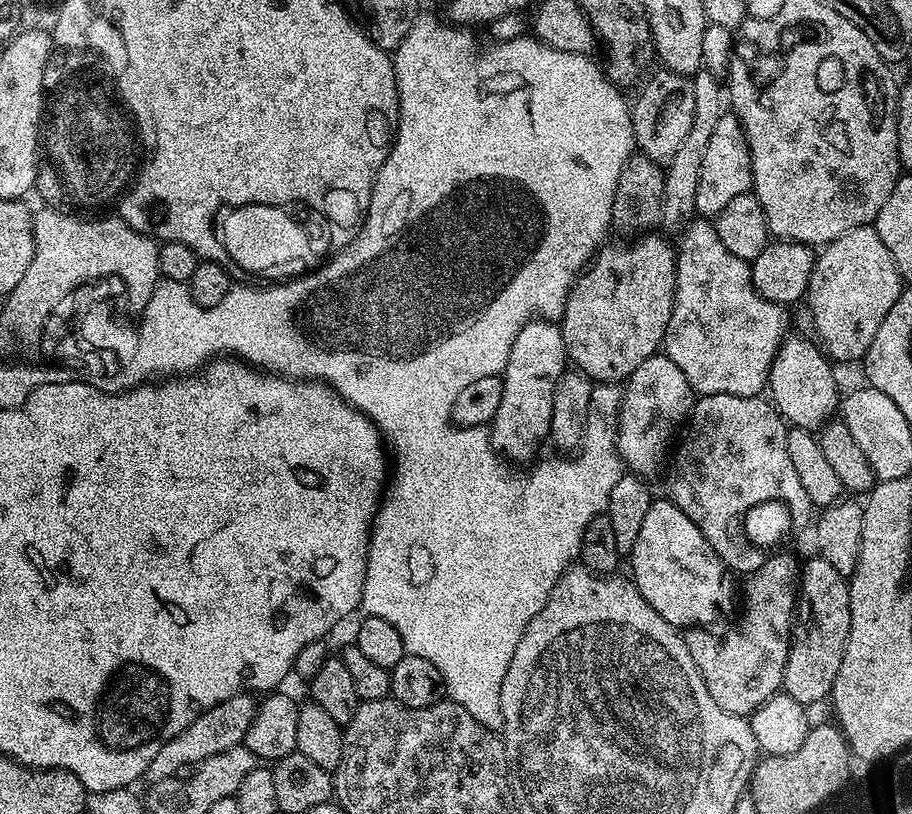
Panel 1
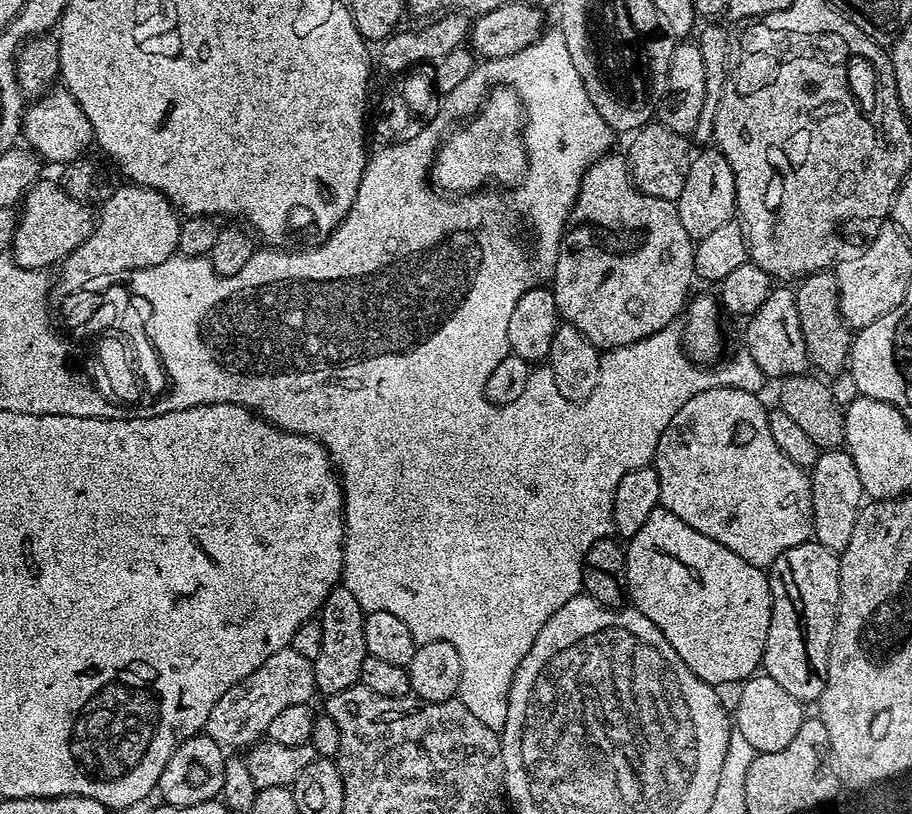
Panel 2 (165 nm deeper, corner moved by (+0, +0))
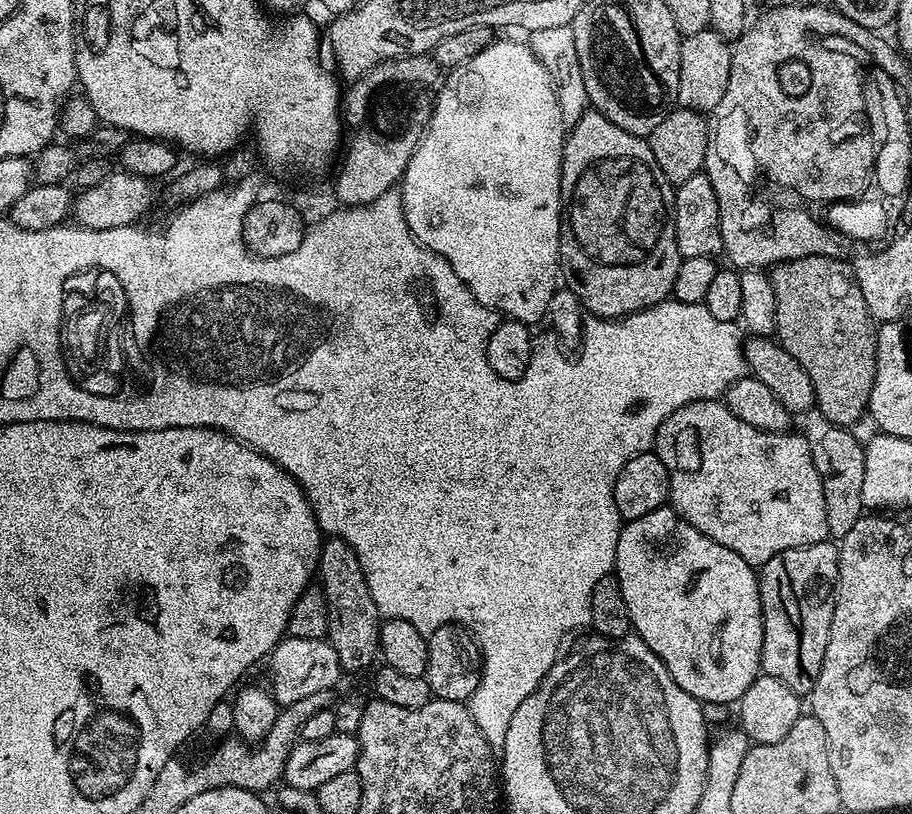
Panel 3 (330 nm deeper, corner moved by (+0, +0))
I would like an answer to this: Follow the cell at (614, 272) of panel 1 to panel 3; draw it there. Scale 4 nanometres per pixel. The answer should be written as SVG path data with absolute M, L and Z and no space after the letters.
M585 110L564 137L560 198L566 202L560 217L562 280L591 315L619 320L672 296L682 259L672 217L676 194L674 185L662 174L662 166L654 162L645 137L614 126L614 122L600 112Z

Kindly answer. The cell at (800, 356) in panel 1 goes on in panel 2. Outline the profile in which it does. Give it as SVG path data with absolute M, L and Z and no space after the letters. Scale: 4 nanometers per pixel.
M776 286L772 293L758 306L753 316L747 317L744 328L743 347L762 366L765 377L787 378L803 376L809 371L810 361L806 342L802 338L802 322L798 322L798 306L796 293L791 287Z

